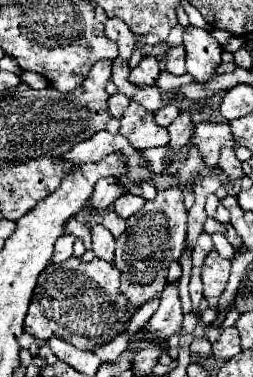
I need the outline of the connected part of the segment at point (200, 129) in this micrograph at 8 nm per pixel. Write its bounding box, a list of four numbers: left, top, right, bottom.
[190,123,234,169]

